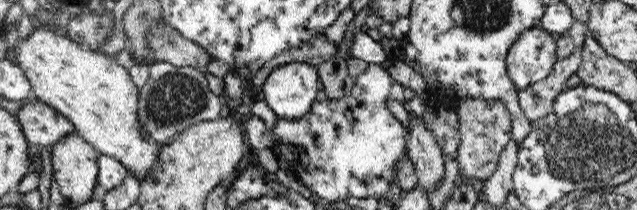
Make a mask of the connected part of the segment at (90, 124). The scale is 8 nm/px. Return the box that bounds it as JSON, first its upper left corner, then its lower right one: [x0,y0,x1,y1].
[16,26,164,184]

